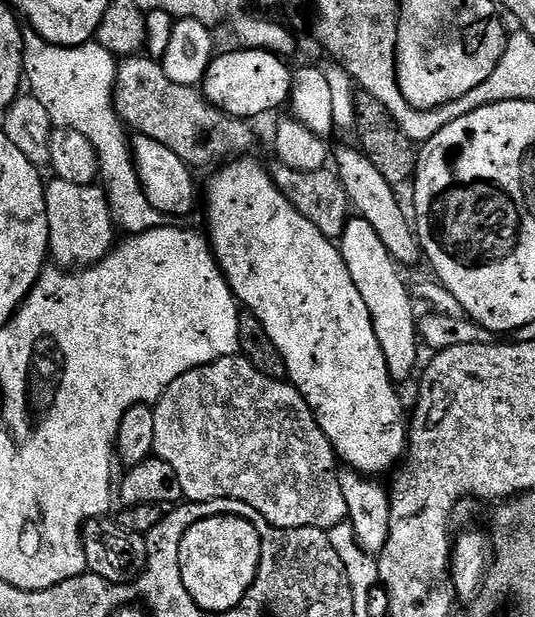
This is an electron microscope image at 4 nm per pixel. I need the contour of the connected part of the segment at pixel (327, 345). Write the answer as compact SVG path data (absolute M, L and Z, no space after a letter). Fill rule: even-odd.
M239 156L209 174L206 225L210 228L208 240L214 258L239 306L256 315L264 331L268 331L268 339L276 343L276 351L280 351L286 364L289 384L300 391L308 407L314 410L316 423L320 423L320 431L332 443L339 462L347 470L363 475L389 474L406 455L402 401L394 390L395 382L390 379L368 307L364 307L364 299L360 299L360 291L356 291L352 275L348 275L341 248L284 199L271 170L252 158Z

